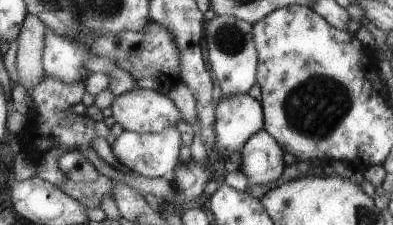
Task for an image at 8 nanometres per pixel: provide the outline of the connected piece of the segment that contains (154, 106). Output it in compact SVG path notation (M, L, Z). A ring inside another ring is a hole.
M140 87L116 96L111 108L114 120L124 131L137 133L162 132L183 118L168 95Z

